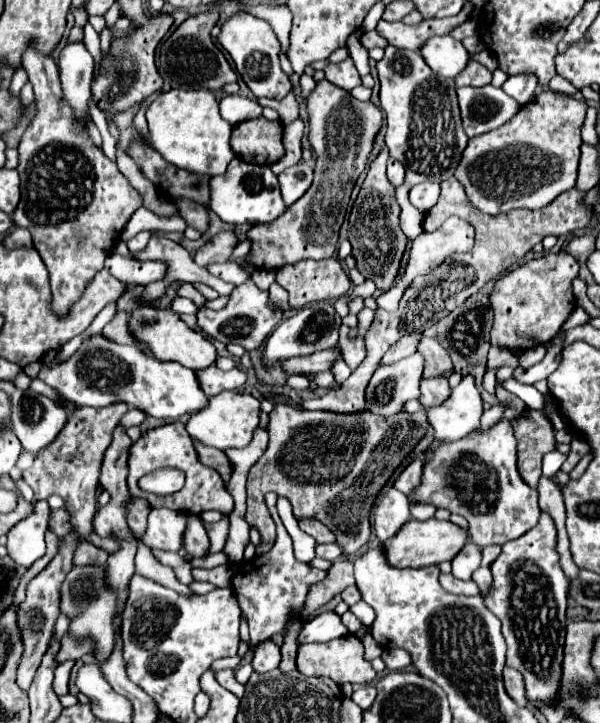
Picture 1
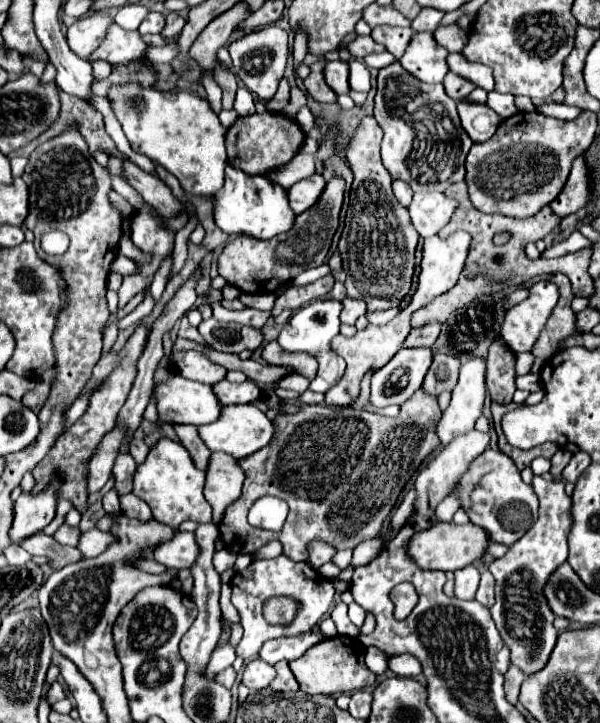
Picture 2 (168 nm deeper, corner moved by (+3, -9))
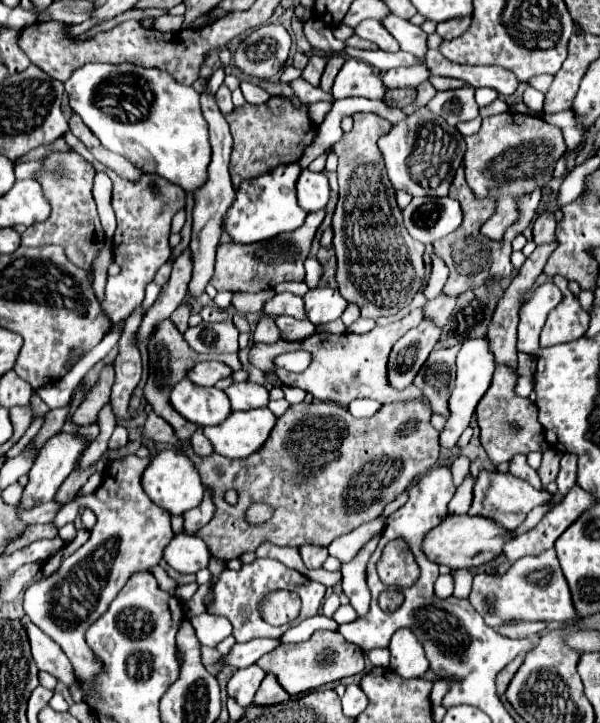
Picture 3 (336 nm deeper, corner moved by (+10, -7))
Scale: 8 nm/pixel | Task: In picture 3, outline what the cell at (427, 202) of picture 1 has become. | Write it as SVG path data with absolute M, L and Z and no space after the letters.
M414 197L402 215L408 233L424 245L452 233L462 223L462 209L452 197Z

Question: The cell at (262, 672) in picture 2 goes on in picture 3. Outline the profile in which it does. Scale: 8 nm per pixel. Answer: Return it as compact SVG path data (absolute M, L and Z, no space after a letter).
M258 665L238 669L228 681L228 695L234 697L242 707L246 707L254 701L254 693L258 691L264 677L266 673Z

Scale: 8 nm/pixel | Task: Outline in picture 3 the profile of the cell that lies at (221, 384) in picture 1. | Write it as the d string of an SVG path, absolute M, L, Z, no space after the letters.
M252 381L232 383L224 391L228 393L232 409L254 409L254 407L266 407L266 403L268 403L266 387L252 383Z

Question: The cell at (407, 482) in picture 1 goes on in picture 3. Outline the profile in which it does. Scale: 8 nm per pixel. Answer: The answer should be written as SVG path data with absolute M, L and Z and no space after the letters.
M372 537L360 551L354 561L348 561L342 565L342 589L346 597L350 599L350 605L356 609L356 613L362 617L370 607L370 591L366 585L366 563L374 549L378 547L378 537Z

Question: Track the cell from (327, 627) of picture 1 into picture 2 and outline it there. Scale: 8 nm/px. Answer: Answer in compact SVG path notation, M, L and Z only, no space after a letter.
M311 631L305 635L295 635L295 637L281 637L281 639L271 639L265 641L261 651L259 651L259 659L263 659L269 665L275 665L277 661L293 661L297 657L301 657L309 647L313 647L315 643L319 643L323 639L323 635L319 631Z

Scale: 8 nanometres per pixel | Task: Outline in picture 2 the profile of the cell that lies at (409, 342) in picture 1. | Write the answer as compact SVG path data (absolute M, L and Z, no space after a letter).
M427 323L423 327L417 327L409 333L409 337L405 339L405 347L425 347L425 345L433 345L435 339L441 333L441 323Z

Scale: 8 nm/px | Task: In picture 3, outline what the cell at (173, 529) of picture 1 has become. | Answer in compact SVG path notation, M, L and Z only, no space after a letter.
M178 533L164 549L162 559L180 573L196 573L208 567L210 551L206 549L206 543L200 537Z

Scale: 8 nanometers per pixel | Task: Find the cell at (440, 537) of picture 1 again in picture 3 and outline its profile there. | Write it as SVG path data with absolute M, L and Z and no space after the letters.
M448 515L442 525L434 527L422 541L422 551L426 557L438 565L446 565L450 569L460 567L480 567L490 563L502 553L504 543L508 541L508 531L496 525L486 517L470 517L470 515Z

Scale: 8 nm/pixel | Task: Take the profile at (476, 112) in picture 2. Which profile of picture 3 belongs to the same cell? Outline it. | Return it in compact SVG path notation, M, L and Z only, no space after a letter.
M476 117L476 119L472 119L472 121L462 121L462 123L458 123L456 127L458 127L458 131L460 131L462 135L474 135L474 133L480 129L480 125L482 125L482 117Z

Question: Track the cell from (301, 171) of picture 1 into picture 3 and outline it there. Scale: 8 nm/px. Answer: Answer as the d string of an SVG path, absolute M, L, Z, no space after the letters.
M304 169L298 177L296 193L298 193L298 205L306 209L306 213L324 209L328 203L328 193L330 193L326 175Z

